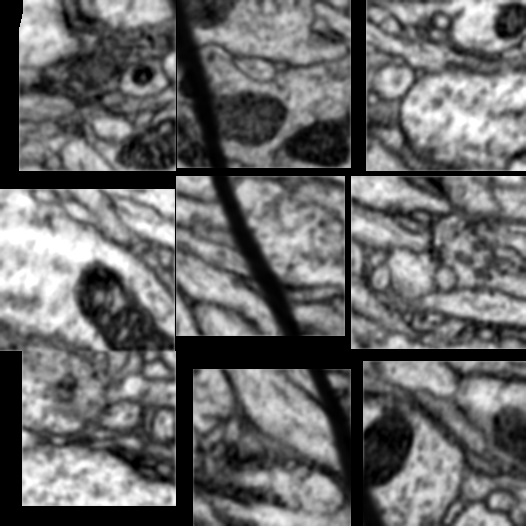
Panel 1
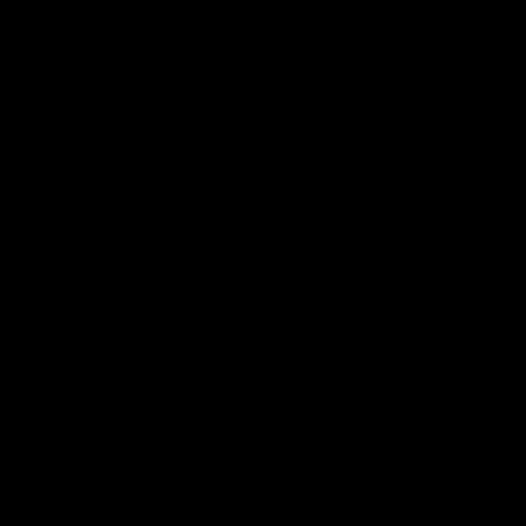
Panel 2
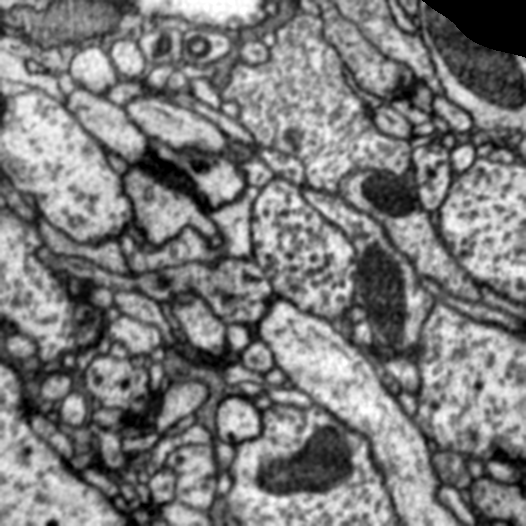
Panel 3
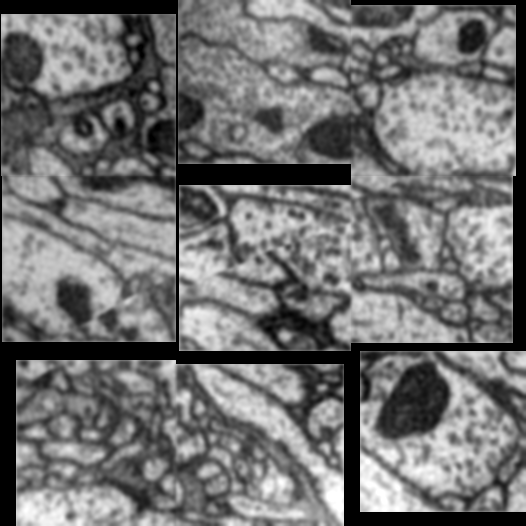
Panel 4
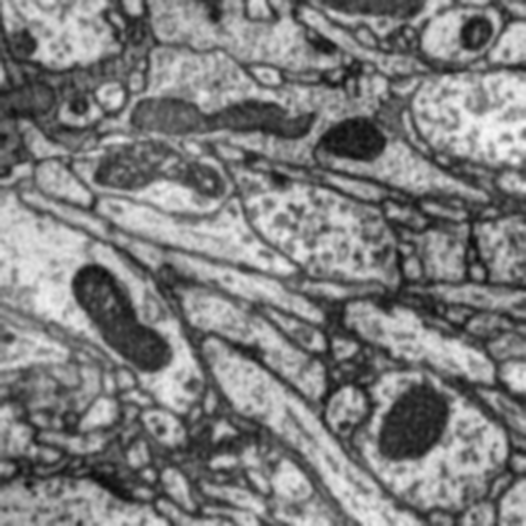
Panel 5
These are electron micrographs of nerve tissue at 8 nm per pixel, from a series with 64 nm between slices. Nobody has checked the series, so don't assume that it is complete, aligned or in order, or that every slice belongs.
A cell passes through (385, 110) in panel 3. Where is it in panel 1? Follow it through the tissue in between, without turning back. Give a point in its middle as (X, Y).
(262, 70)

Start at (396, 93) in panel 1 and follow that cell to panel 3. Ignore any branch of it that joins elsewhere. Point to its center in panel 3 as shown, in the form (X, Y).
(464, 158)

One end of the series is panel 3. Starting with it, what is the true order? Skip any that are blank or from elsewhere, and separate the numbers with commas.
3, 4, 5, 1

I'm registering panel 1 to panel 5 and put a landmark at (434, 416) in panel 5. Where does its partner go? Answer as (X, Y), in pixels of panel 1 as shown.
(399, 441)

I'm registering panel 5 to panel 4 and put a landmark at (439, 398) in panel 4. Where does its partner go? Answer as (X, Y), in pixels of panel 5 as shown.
(438, 415)

